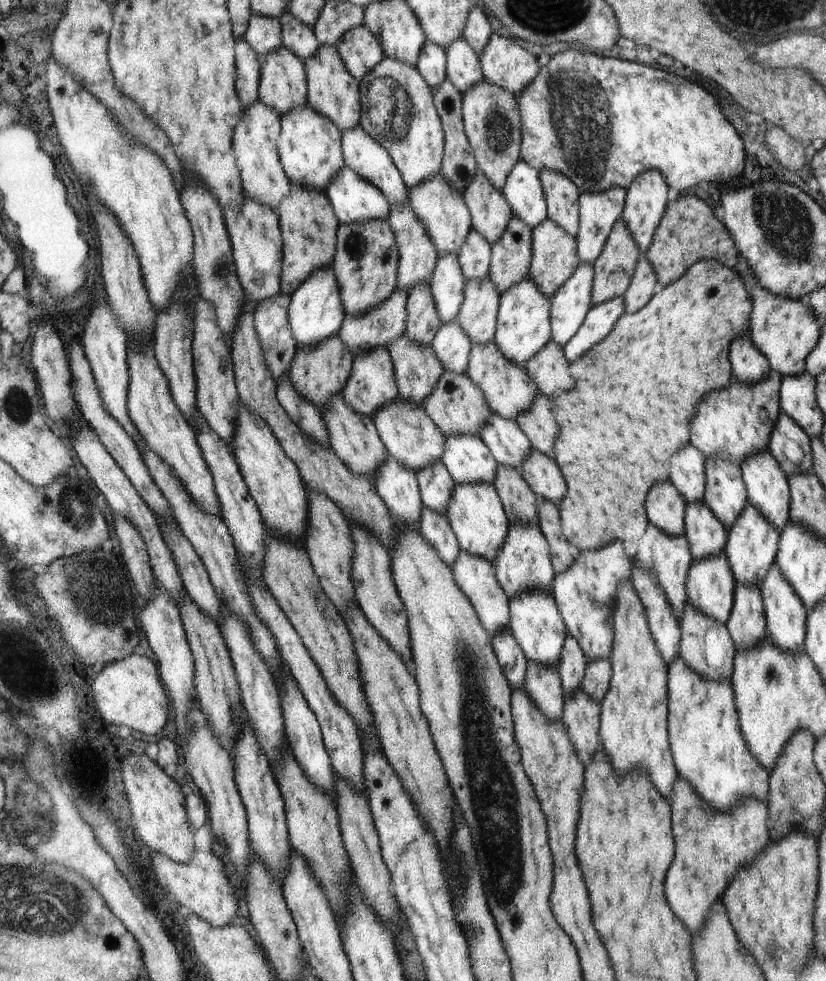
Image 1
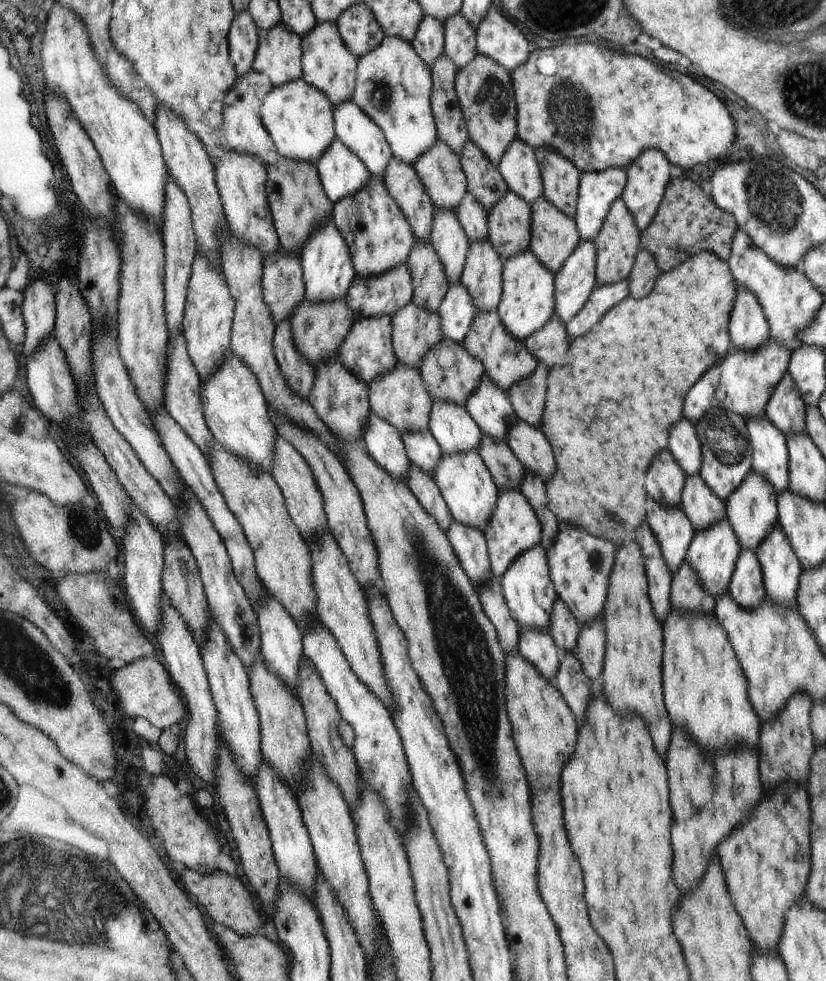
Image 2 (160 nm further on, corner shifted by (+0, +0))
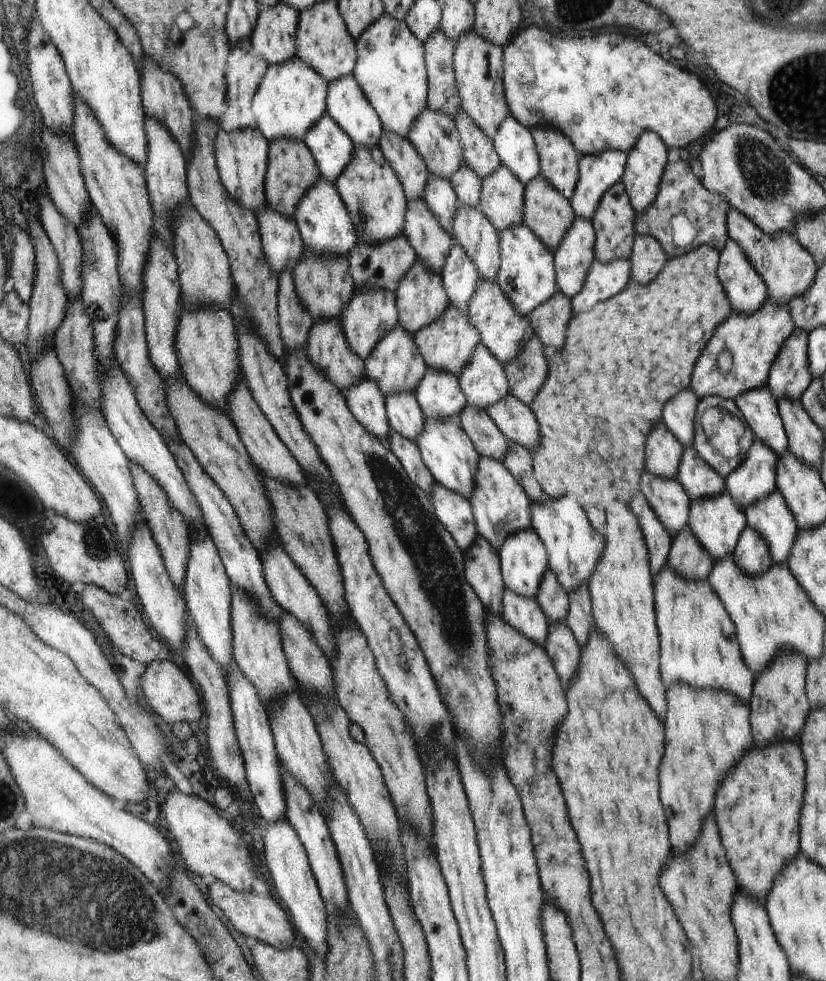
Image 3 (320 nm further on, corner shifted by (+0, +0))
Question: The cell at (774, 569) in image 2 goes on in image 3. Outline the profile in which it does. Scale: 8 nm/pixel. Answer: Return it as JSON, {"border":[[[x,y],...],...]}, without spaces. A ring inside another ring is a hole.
{"border":[[[779,489],[745,506],[743,512],[746,514],[747,526],[757,530],[768,543],[773,564],[787,562],[799,526]]]}

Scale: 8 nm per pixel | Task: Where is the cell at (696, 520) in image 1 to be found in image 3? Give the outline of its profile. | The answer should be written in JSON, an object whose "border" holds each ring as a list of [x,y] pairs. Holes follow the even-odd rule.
{"border":[[[683,447],[683,458],[677,477],[692,499],[707,499],[726,488],[726,480],[692,447]]]}

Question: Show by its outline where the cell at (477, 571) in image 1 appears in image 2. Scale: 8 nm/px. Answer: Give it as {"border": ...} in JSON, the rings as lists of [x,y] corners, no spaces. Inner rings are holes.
{"border":[[[454,518],[446,533],[452,548],[455,549],[455,555],[478,589],[492,576],[484,533],[481,528],[462,524]]]}

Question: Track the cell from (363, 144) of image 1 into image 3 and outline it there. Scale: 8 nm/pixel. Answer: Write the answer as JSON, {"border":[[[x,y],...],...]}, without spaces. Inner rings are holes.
{"border":[[[354,73],[330,82],[326,114],[348,133],[355,145],[378,147],[380,144],[383,123]]]}

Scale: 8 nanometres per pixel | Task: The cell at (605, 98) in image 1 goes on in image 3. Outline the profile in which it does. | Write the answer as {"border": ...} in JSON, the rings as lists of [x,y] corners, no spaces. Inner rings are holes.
{"border":[[[536,25],[523,26],[503,49],[504,86],[509,112],[520,124],[534,130],[536,127],[554,127],[567,136],[582,155],[616,149],[625,153],[633,150],[638,136],[644,130],[654,130],[664,136],[668,148],[682,148],[706,134],[716,122],[716,104],[696,74],[686,72],[658,54],[644,42],[620,36],[598,34],[588,38],[558,38],[544,36],[544,29]]]}

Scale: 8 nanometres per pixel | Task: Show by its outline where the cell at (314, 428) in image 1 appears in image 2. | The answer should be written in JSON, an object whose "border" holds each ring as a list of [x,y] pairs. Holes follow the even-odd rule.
{"border":[[[289,318],[276,326],[274,349],[276,360],[289,387],[298,396],[307,399],[314,384],[315,368],[294,344]]]}

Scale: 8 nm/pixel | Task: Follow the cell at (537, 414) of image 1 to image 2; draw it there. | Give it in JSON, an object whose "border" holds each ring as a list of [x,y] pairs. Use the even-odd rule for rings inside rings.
{"border":[[[538,363],[537,370],[530,378],[516,383],[508,390],[509,401],[518,418],[538,428],[546,400],[546,376],[548,376],[546,365]]]}

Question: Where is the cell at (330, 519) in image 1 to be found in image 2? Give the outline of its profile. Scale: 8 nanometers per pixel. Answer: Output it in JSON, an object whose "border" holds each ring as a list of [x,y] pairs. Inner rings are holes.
{"border":[[[278,436],[274,450],[276,450],[276,454],[274,454],[274,472],[272,475],[281,488],[286,502],[288,502],[288,512],[292,512],[292,516],[296,516],[296,524],[300,524],[300,532],[304,532],[304,536],[310,538],[312,534],[322,530],[322,526],[326,522],[326,516],[322,510],[323,496],[320,488],[318,488],[316,476],[302,454],[294,448],[289,440]]]}

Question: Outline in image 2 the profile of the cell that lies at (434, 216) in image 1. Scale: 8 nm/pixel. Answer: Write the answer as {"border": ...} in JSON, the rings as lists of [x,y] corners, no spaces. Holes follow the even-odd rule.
{"border":[[[442,139],[413,164],[434,206],[456,210],[467,192],[467,175],[460,155]]]}

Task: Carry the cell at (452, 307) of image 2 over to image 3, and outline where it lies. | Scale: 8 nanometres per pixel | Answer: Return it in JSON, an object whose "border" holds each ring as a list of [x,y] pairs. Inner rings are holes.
{"border":[[[457,242],[447,256],[440,275],[443,277],[443,285],[447,289],[447,297],[451,304],[468,314],[468,303],[477,289],[481,276],[472,259]]]}

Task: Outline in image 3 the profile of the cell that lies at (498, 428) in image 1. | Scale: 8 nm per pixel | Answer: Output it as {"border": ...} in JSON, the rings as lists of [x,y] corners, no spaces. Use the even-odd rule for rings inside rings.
{"border":[[[483,342],[475,348],[474,358],[466,370],[457,377],[468,405],[486,410],[487,406],[510,395],[506,368]]]}

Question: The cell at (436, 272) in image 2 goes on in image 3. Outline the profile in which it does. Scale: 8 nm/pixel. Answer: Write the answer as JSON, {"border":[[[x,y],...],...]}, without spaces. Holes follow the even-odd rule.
{"border":[[[425,199],[408,201],[404,234],[415,248],[419,260],[439,275],[456,240],[440,224]]]}

